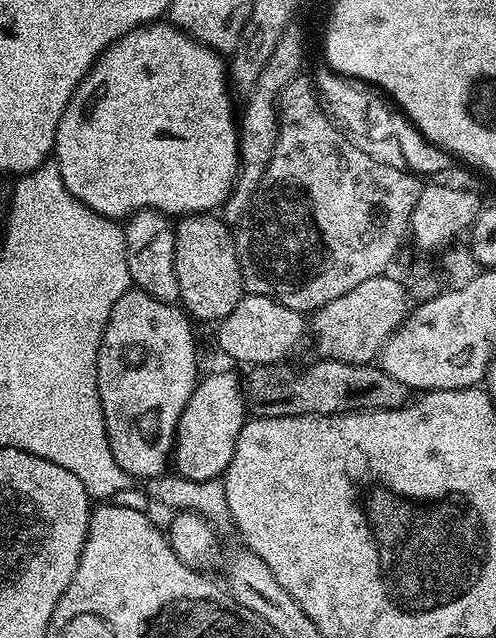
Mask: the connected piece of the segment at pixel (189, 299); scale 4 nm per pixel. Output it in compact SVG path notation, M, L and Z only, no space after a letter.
M216 214L188 218L181 226L181 241L174 243L174 273L178 277L180 306L194 320L206 319L213 325L225 319L243 294L237 244L230 224Z

